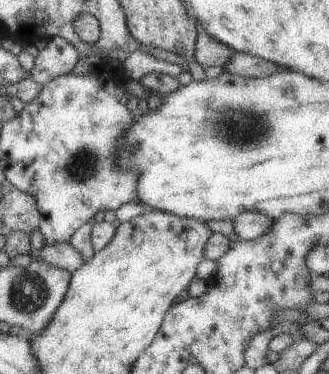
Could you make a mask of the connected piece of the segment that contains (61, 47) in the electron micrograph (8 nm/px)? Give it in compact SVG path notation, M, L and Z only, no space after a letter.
M49 37L46 40L47 45L37 54L35 65L29 73L35 82L43 86L53 78L71 73L81 59L77 50L62 37Z

